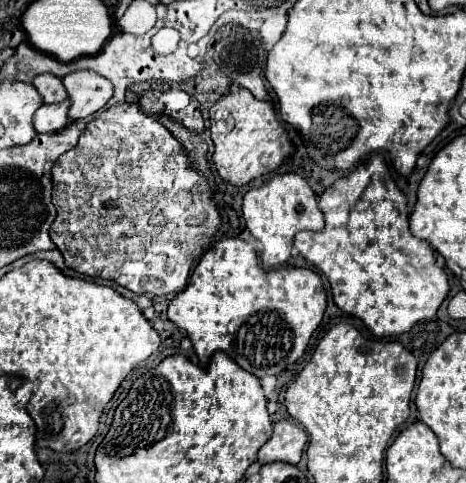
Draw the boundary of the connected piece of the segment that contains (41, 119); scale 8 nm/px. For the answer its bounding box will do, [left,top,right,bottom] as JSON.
[35,100,69,134]

